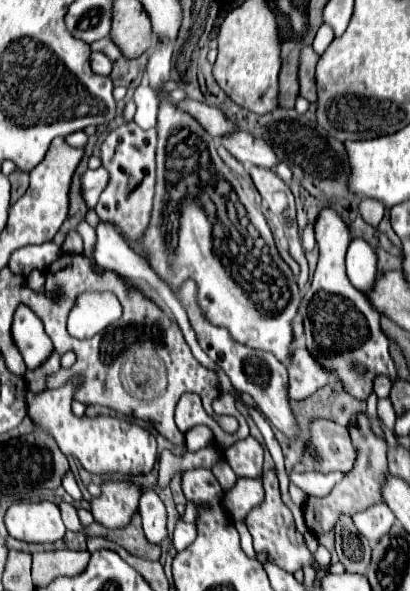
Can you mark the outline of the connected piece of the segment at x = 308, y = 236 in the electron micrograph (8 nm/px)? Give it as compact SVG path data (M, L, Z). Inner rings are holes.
M310 221L306 225L306 229L302 231L302 245L304 245L304 251L312 251L316 247L316 241L314 241L314 221Z

